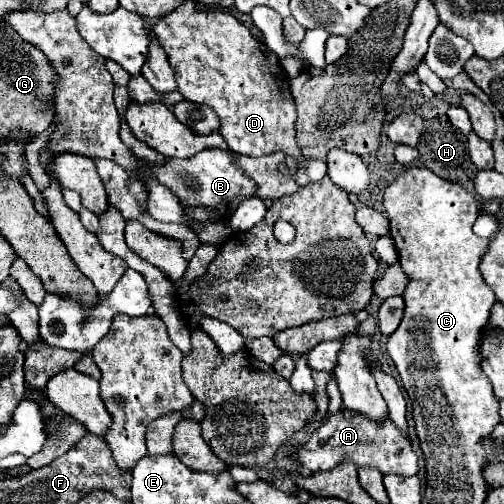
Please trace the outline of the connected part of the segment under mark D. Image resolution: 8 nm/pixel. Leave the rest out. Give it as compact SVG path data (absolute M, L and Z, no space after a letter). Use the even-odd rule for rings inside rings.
M187 1L181 7L177 7L173 13L161 17L153 25L153 33L159 39L159 45L163 47L169 65L175 71L177 87L179 87L177 91L187 101L205 103L217 111L221 119L221 135L225 137L231 151L249 157L283 151L295 161L302 162L304 157L295 141L295 103L289 91L289 79L281 71L279 57L273 51L269 51L267 45L253 39L253 35L243 23L239 23L227 11L219 11L219 9L197 11L193 7L193 1Z

